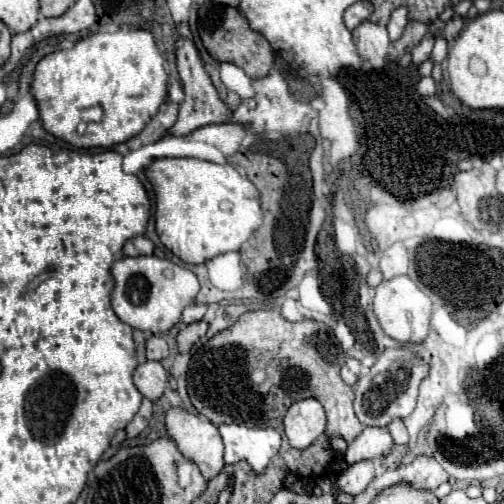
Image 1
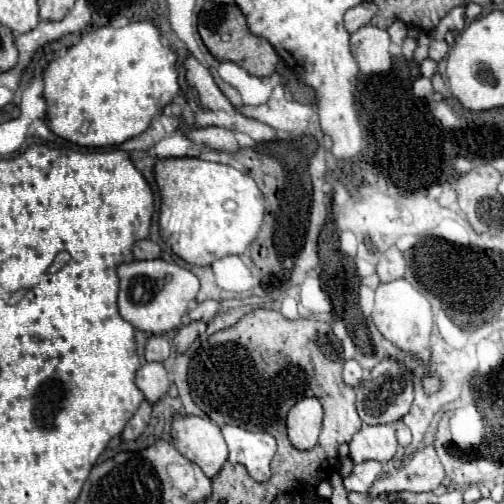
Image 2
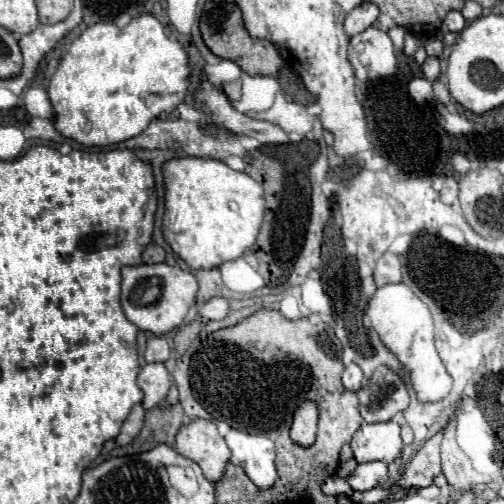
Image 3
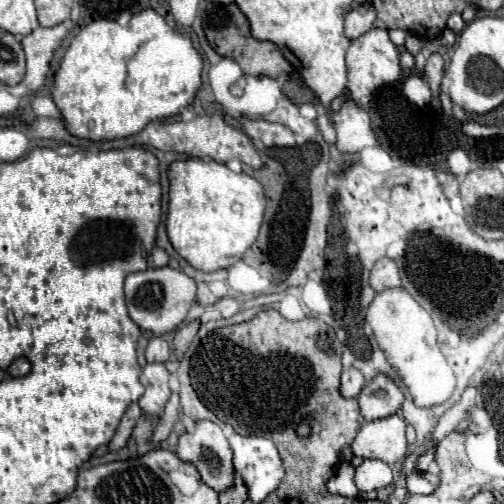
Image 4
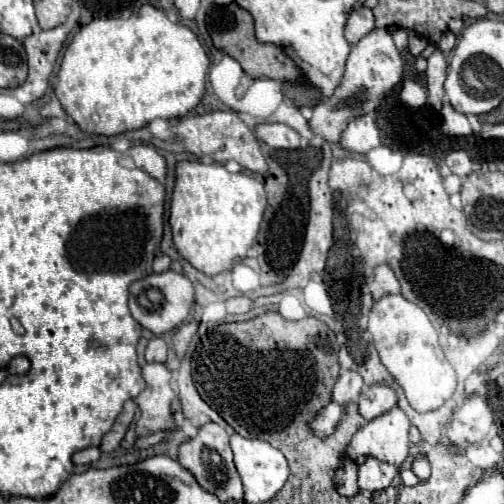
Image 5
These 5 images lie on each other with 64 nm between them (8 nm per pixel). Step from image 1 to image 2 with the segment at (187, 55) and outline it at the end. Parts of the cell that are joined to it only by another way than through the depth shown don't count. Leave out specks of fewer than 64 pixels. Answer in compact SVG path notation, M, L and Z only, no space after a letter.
M190 56L186 62L184 62L184 68L186 68L186 82L188 82L188 104L190 108L194 110L196 114L196 122L194 126L222 126L222 128L228 128L228 130L234 130L234 132L244 132L248 134L250 138L254 138L256 142L270 142L270 140L276 140L276 130L258 122L258 120L252 120L252 118L246 118L242 116L230 102L228 98L220 92L220 88L216 86L216 82L212 80L212 74L194 58Z

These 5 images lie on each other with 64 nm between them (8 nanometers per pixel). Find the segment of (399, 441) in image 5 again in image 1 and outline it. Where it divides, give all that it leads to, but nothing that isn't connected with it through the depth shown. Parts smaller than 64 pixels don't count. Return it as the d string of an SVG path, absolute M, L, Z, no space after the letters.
M364 428L356 440L348 444L344 454L348 464L356 464L360 460L382 460L392 452L392 436L386 428Z

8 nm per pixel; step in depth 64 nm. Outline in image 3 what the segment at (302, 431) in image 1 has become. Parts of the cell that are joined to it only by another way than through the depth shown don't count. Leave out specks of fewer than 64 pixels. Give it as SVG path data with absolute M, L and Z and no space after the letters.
M304 402L294 412L294 422L290 428L290 438L300 446L314 444L316 438L316 424L318 424L318 408L314 402Z

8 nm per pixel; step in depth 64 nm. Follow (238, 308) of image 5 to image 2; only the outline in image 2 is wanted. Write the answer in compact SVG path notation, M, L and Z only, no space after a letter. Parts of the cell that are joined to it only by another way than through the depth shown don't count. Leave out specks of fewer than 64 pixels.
M204 300L204 302L196 304L196 306L188 312L188 316L190 316L190 320L204 320L204 322L208 322L210 318L218 316L220 310L222 310L222 304L220 304L218 300Z

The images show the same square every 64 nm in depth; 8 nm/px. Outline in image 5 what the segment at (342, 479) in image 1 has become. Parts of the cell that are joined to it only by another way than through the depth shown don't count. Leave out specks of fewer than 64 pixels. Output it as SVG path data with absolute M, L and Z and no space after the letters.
M370 456L366 458L364 464L358 466L358 486L360 490L368 490L368 492L384 490L392 484L396 474L398 474L396 466Z

